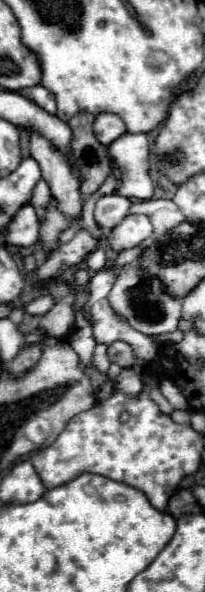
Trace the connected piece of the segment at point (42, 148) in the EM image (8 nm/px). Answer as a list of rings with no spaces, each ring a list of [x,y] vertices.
[[[30,133],[30,153],[42,169],[42,179],[48,183],[58,211],[68,221],[78,221],[84,201],[80,179],[74,175],[68,159],[36,133]]]

